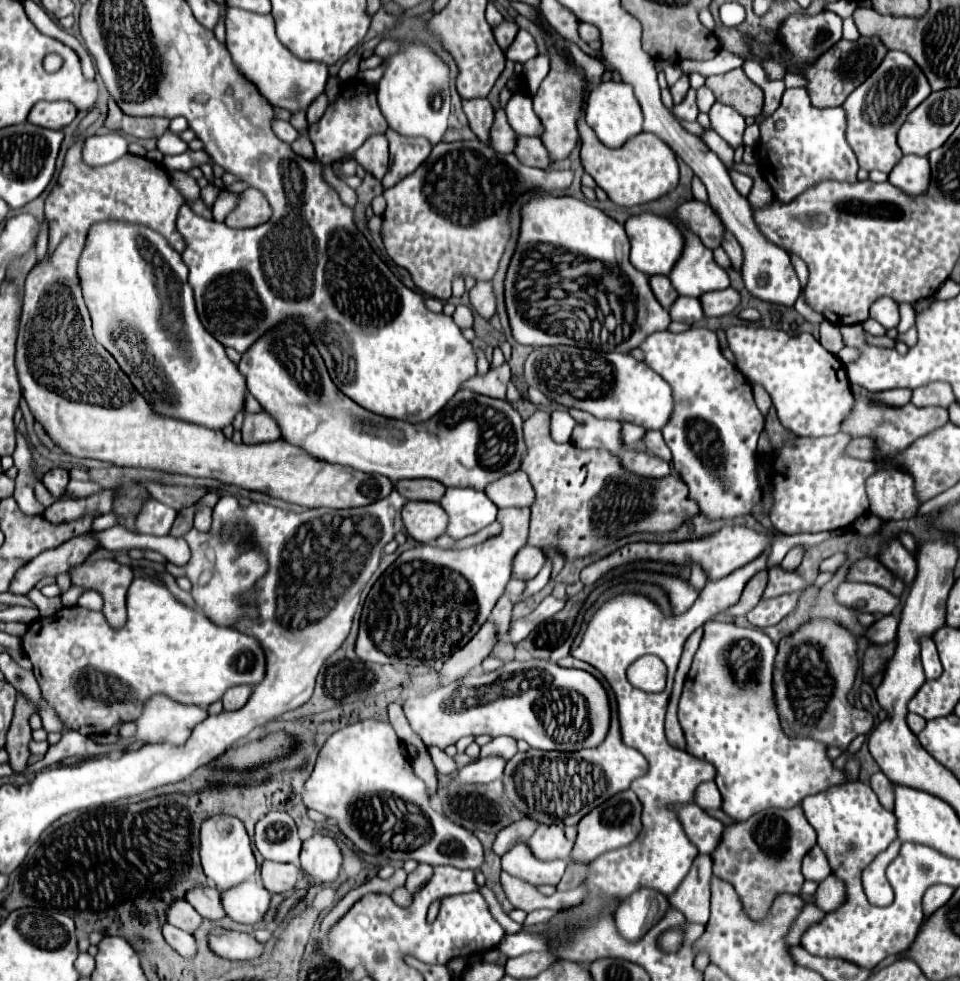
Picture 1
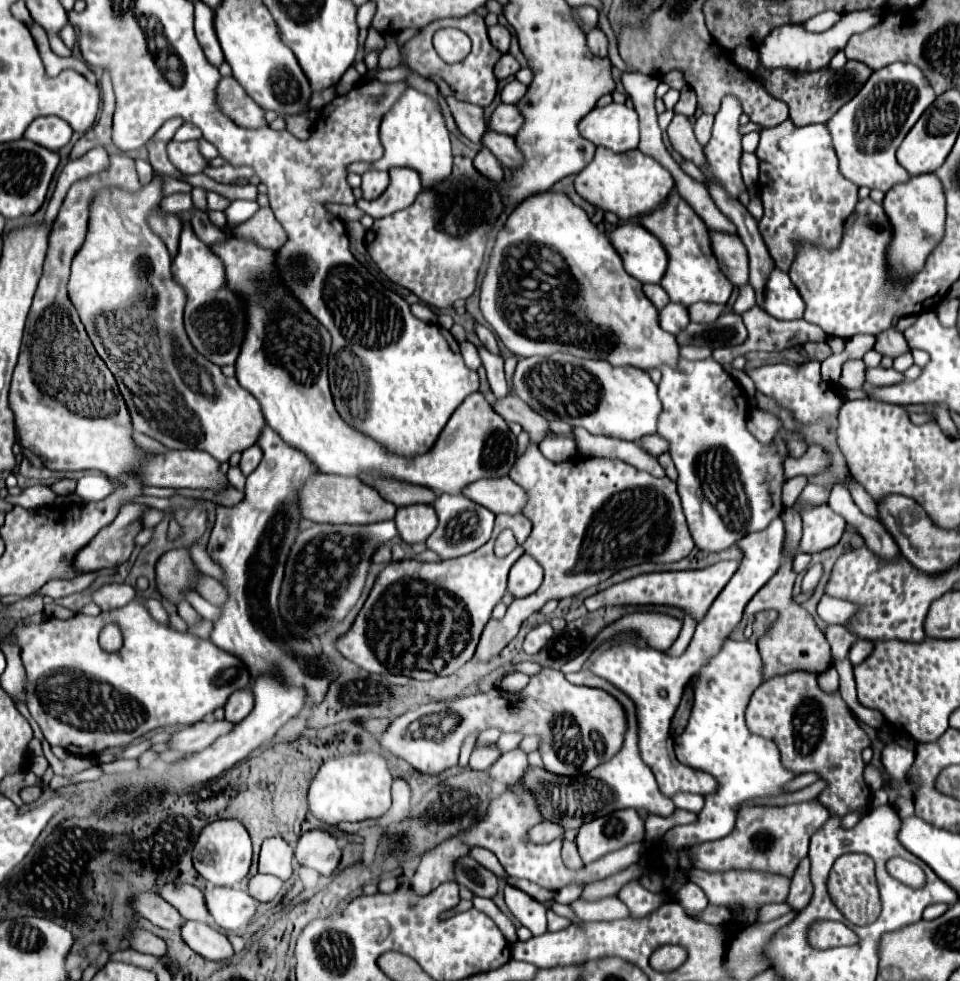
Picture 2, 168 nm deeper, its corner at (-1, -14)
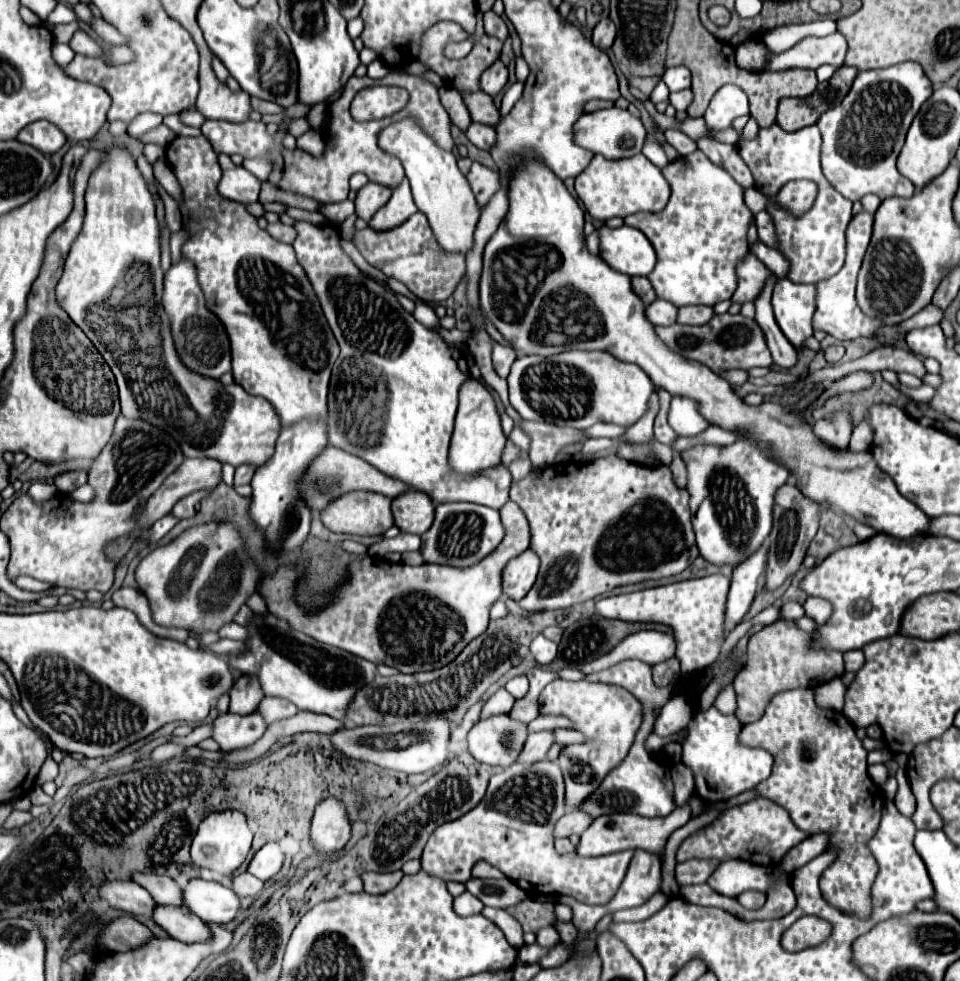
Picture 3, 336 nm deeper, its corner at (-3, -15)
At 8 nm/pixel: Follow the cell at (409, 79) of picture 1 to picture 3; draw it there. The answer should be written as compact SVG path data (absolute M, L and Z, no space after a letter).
M406 118L388 126L380 134L380 146L386 152L400 158L412 188L414 202L418 210L426 214L440 248L462 256L470 252L474 244L474 228L480 218L480 206L472 196L466 176L458 170L454 154L438 148L434 140L428 138L412 118Z

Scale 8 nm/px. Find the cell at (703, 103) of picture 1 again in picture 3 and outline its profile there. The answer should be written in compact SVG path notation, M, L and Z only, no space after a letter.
M702 138L698 140L698 148L716 162L716 166L722 166L742 188L750 188L754 186L754 178L748 170L748 166L744 164L744 160L740 158L736 146L730 144L720 144L716 140L710 138Z

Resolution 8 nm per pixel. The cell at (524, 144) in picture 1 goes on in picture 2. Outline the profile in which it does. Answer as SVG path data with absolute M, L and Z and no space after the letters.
M486 131L482 137L482 145L486 145L496 155L496 159L502 163L502 167L506 167L510 171L524 163L522 151L518 149L518 145L514 143L514 137L510 137L510 135Z

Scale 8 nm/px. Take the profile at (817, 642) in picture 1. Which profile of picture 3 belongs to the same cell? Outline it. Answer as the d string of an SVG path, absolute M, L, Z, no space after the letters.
M796 688L796 690L788 690L788 692L776 694L776 696L770 700L770 704L768 704L764 716L762 716L758 722L746 724L746 726L740 730L740 744L750 746L750 748L754 748L754 746L756 746L756 748L764 748L764 750L768 750L768 752L774 756L772 776L770 776L764 784L758 784L758 786L754 788L754 790L758 792L758 796L768 798L768 800L772 800L772 802L778 802L782 808L786 808L786 810L790 812L794 824L796 824L802 832L806 832L808 836L820 834L820 832L822 832L822 834L828 834L828 848L830 848L830 850L836 850L836 860L834 860L834 862L822 872L822 876L820 876L820 890L822 890L824 898L826 898L830 904L834 904L836 908L844 910L844 912L850 912L850 914L852 914L852 910L854 910L854 912L858 912L856 916L860 916L860 918L870 916L872 912L871 887L876 879L876 874L878 874L878 864L876 864L876 858L872 856L872 852L870 852L870 848L868 848L868 840L872 840L872 836L876 834L876 828L878 828L878 824L880 824L880 816L882 816L882 808L884 808L884 794L882 794L880 786L870 780L870 776L868 776L868 772L866 772L866 768L868 768L868 764L866 764L866 754L868 754L868 752L864 750L862 742L856 738L854 728L844 726L844 724L838 726L838 722L832 718L830 712L820 710L820 708L816 706L816 702L814 702L814 692L812 692L812 688Z

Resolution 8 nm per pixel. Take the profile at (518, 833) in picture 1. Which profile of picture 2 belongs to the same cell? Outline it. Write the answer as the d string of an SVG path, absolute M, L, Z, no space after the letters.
M544 821L528 831L528 841L530 843L550 843L556 837L562 837L562 833L564 833L564 829L560 825Z

